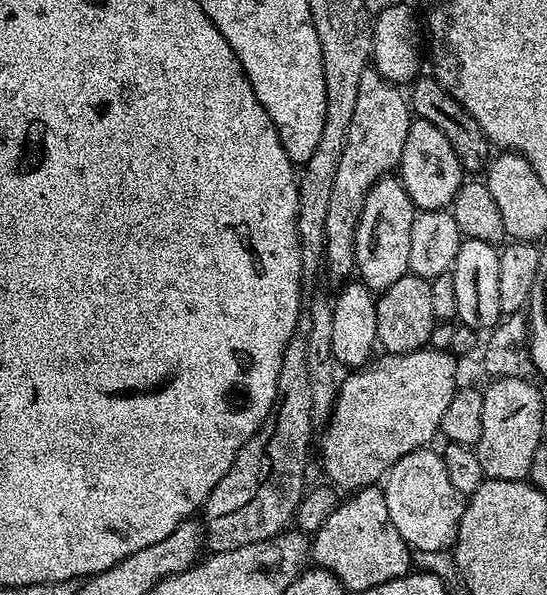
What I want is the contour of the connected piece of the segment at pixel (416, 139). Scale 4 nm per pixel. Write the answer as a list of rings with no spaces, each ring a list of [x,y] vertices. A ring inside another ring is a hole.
[[[411,119],[408,142],[404,142],[402,151],[400,179],[415,209],[427,212],[446,210],[453,205],[458,187],[464,183],[462,163],[456,158],[456,150],[452,150],[452,142],[448,142],[432,122]]]

